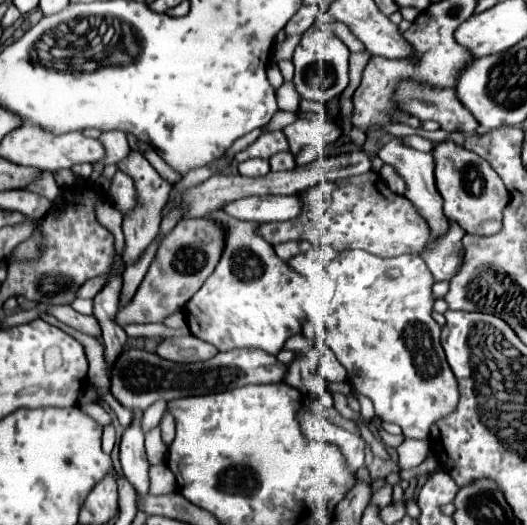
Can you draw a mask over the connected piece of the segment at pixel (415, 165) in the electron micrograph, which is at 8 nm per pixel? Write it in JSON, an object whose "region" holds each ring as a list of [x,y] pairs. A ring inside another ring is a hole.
{"region":[[[392,139],[390,143],[386,143],[380,151],[378,151],[378,157],[388,163],[406,183],[406,191],[404,191],[404,197],[416,207],[416,211],[420,213],[420,217],[426,221],[428,229],[430,229],[430,241],[438,241],[442,239],[446,233],[448,233],[448,219],[444,217],[444,211],[442,211],[442,197],[436,189],[436,179],[434,179],[434,155],[432,153],[420,153],[420,151],[414,151],[414,149],[408,149],[400,143],[400,139]]]}

